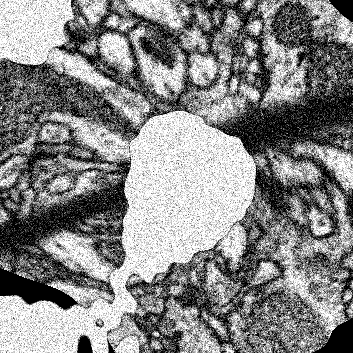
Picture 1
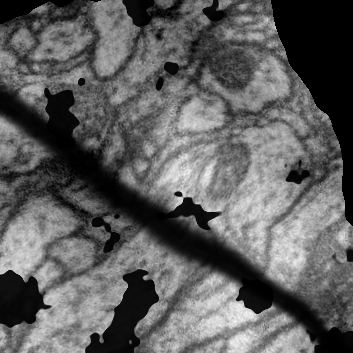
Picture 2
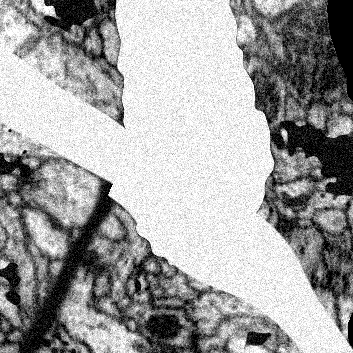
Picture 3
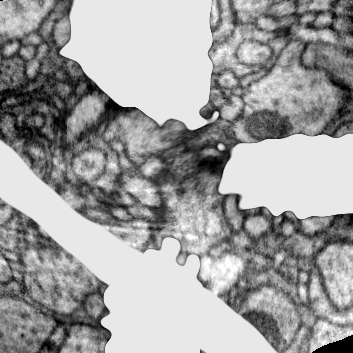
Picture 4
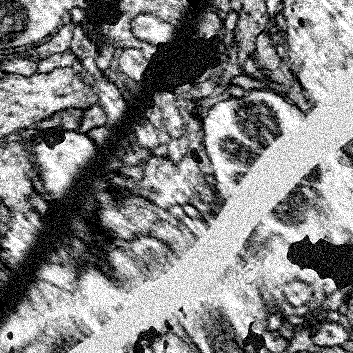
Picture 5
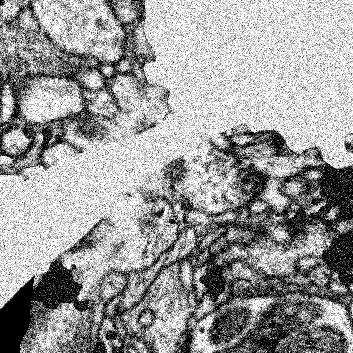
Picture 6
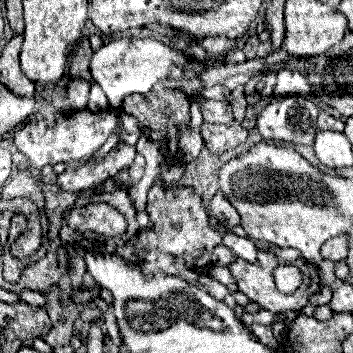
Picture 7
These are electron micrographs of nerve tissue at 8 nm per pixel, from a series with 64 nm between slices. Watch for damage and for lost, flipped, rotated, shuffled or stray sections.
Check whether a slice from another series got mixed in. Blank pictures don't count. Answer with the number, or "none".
2

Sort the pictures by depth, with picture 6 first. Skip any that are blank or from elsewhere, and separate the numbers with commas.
6, 1, 5, 7, 4, 3

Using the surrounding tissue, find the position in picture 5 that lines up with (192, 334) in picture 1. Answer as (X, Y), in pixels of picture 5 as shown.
(251, 5)

